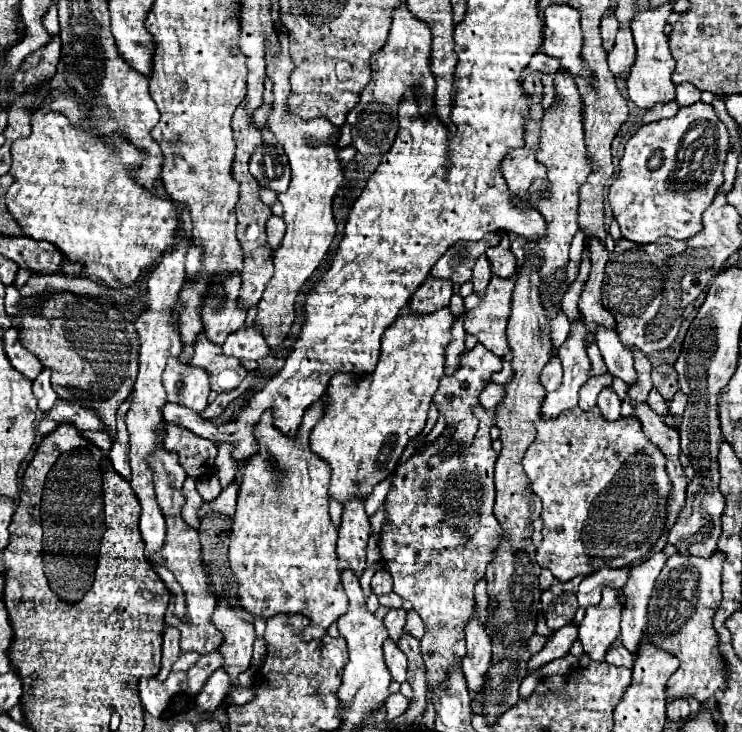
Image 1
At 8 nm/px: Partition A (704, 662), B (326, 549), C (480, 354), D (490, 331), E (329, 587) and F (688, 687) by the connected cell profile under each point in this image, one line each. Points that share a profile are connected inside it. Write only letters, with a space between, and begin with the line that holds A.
A F
B E
C
D

